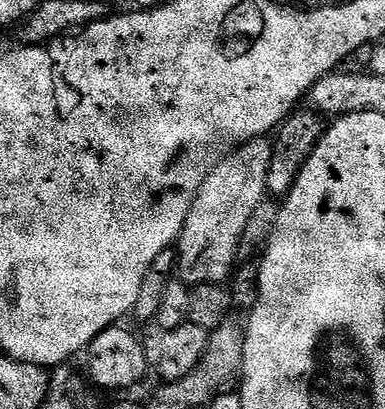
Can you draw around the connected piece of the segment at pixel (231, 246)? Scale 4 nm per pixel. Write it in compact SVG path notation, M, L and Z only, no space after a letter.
M255 137L253 141L239 145L237 149L225 155L215 165L194 203L190 207L190 215L186 215L184 230L180 232L178 252L176 253L176 268L179 280L185 285L224 285L233 276L238 265L237 253L239 251L239 240L250 215L259 206L260 201L265 200L268 193L268 172L270 171L270 155L272 154L272 141L268 137Z

